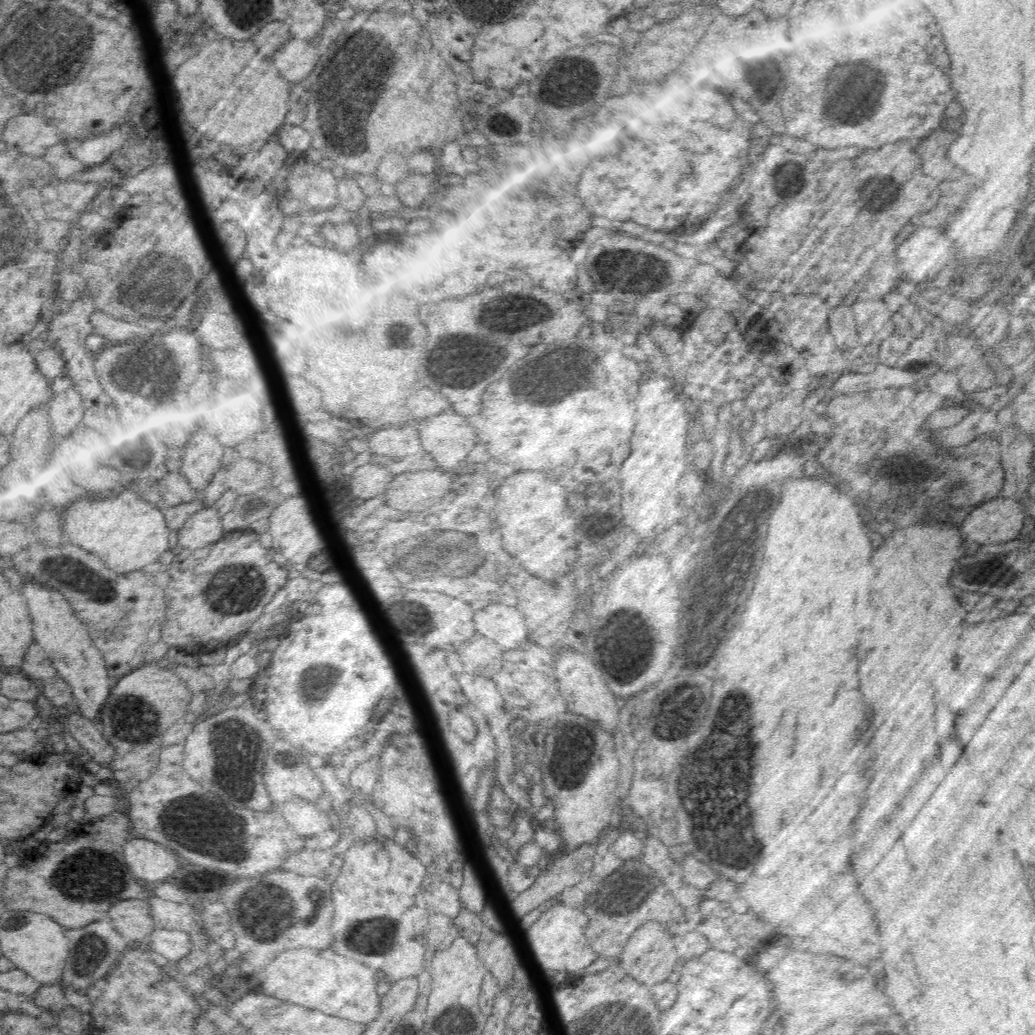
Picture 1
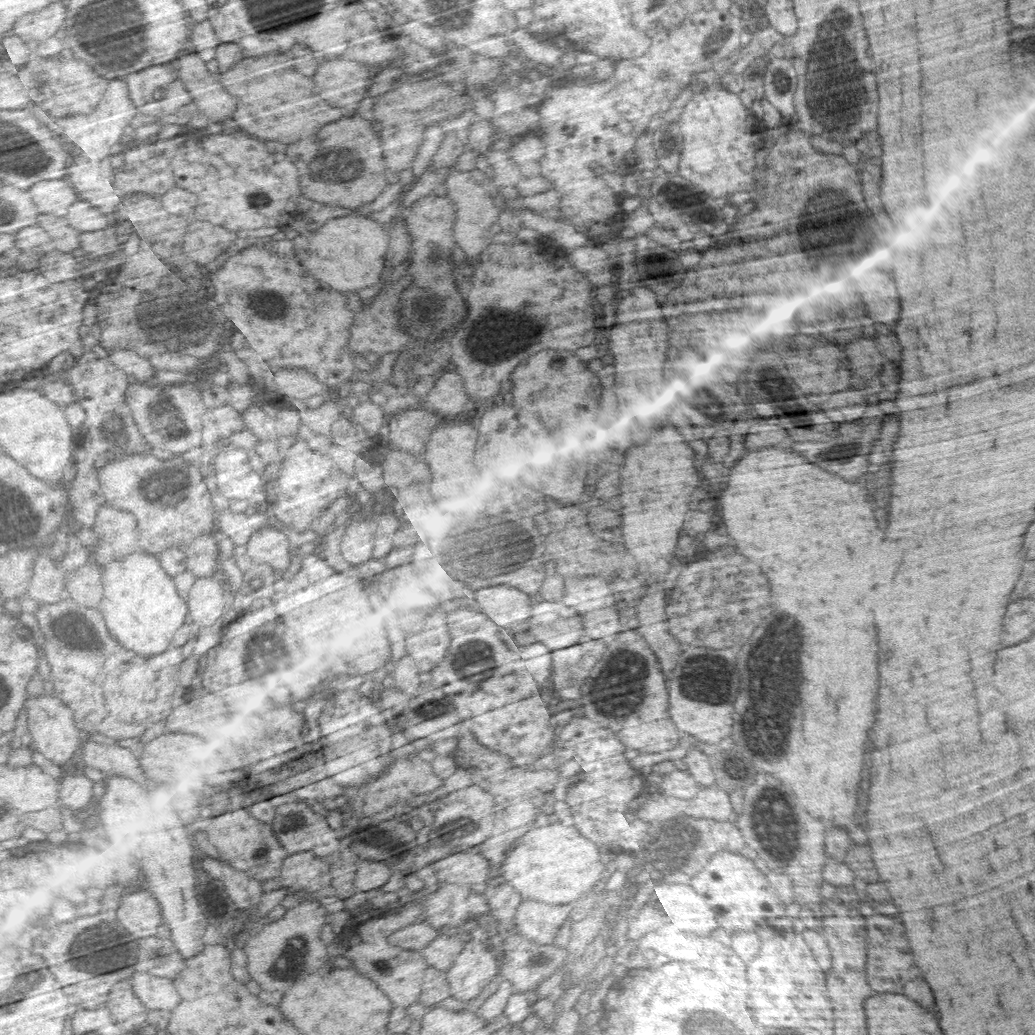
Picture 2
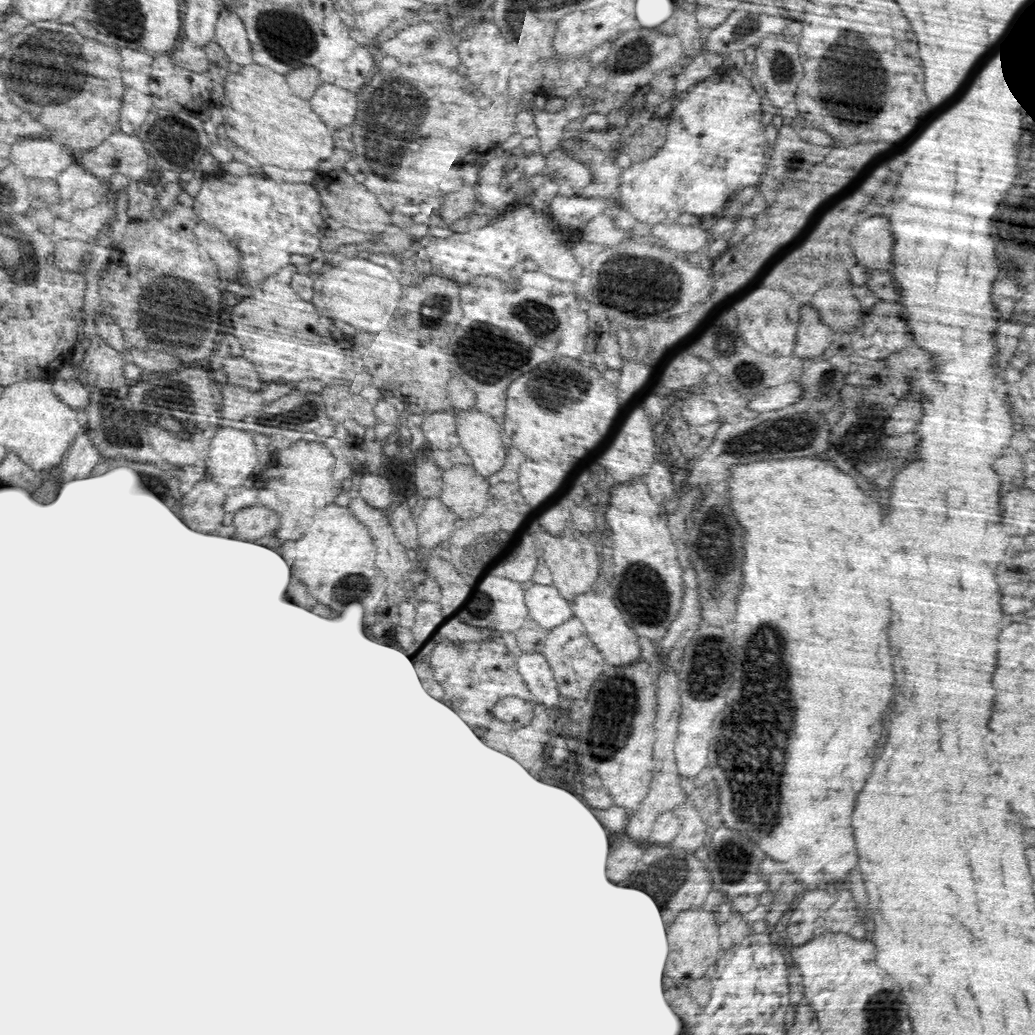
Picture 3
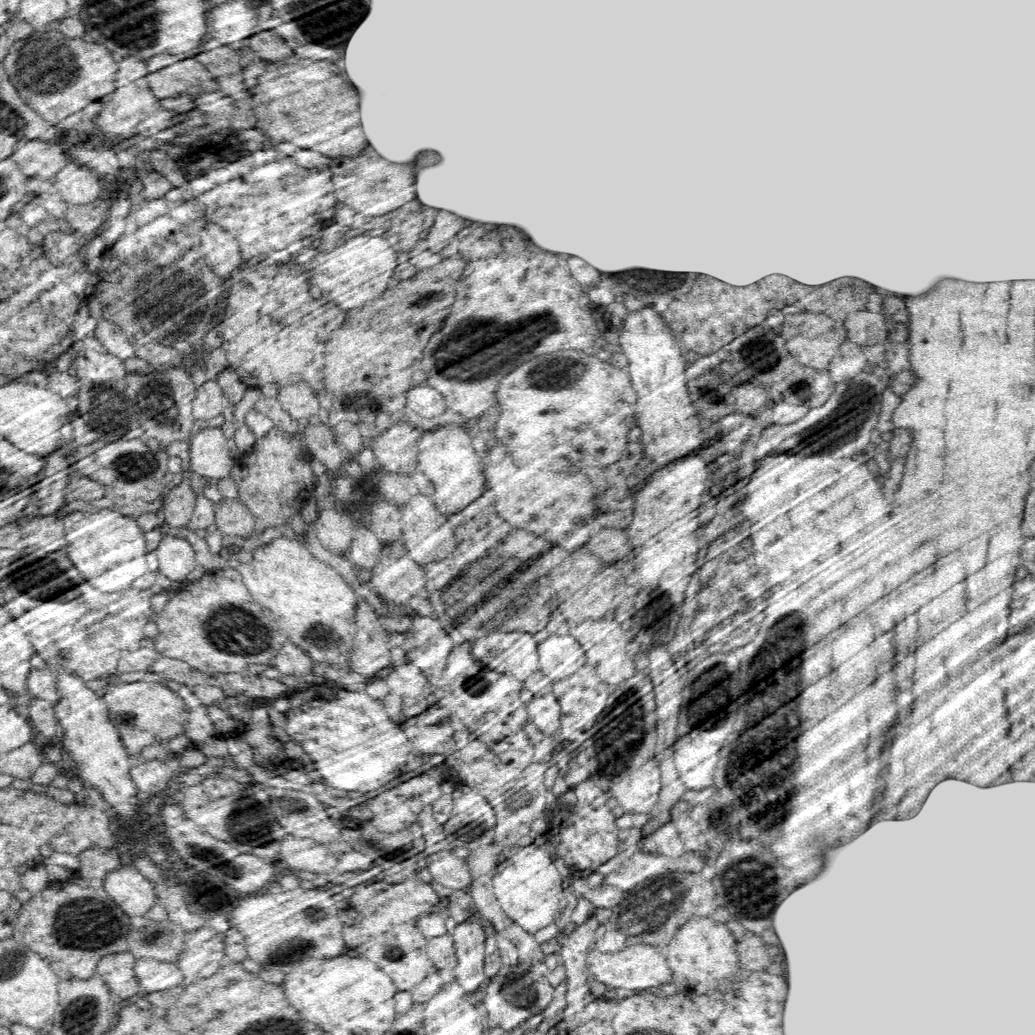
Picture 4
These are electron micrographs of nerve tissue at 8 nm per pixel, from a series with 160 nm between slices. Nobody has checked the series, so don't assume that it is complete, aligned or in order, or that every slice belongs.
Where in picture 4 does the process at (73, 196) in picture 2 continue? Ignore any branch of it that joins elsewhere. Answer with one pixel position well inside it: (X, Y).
(42, 159)

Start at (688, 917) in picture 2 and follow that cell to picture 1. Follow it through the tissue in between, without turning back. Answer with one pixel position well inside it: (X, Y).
(559, 940)

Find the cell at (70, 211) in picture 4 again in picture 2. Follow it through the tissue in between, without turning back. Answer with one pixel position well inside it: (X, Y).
(101, 243)

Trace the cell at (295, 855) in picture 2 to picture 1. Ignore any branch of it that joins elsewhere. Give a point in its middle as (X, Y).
(305, 816)

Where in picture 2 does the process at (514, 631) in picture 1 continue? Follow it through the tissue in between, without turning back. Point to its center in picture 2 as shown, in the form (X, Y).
(554, 625)

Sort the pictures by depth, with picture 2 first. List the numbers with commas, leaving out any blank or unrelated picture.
2, 4, 3, 1

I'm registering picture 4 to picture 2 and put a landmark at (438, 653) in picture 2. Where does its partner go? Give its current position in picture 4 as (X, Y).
(444, 673)

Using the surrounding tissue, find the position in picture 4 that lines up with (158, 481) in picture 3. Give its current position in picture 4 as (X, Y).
(136, 459)

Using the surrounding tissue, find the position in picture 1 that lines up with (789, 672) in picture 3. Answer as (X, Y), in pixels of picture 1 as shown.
(770, 709)

